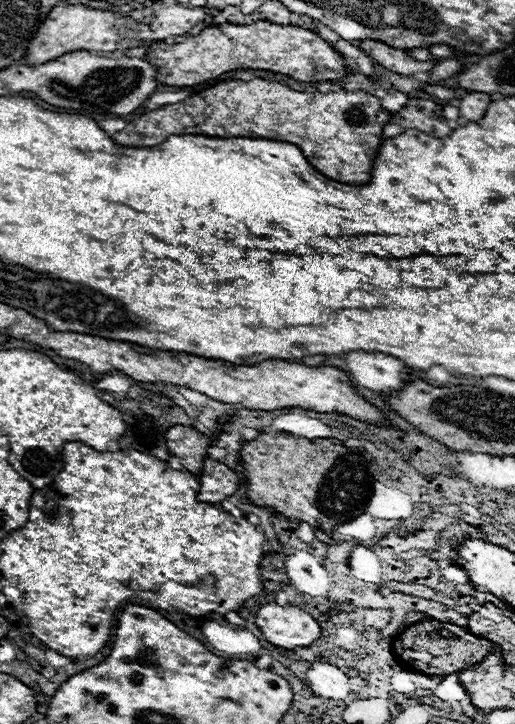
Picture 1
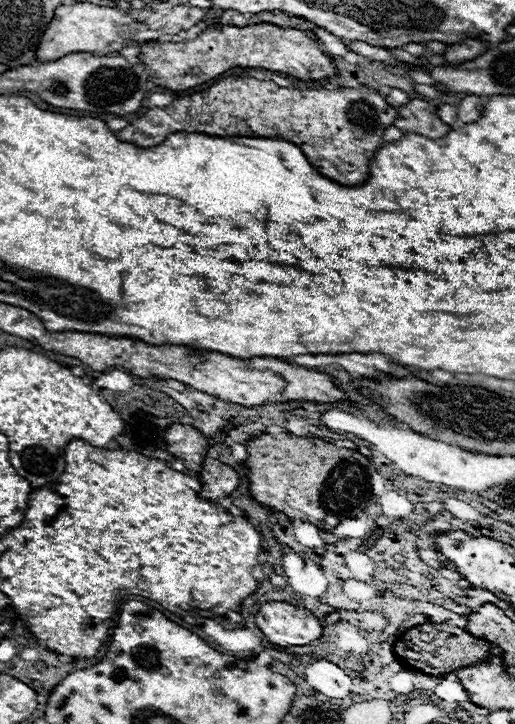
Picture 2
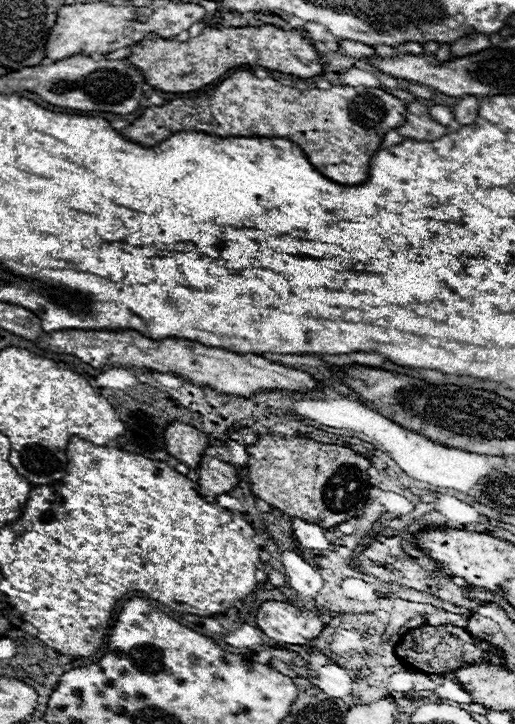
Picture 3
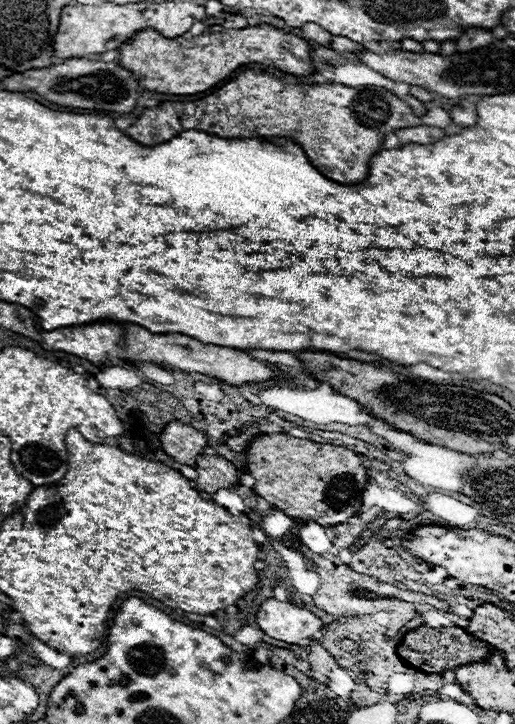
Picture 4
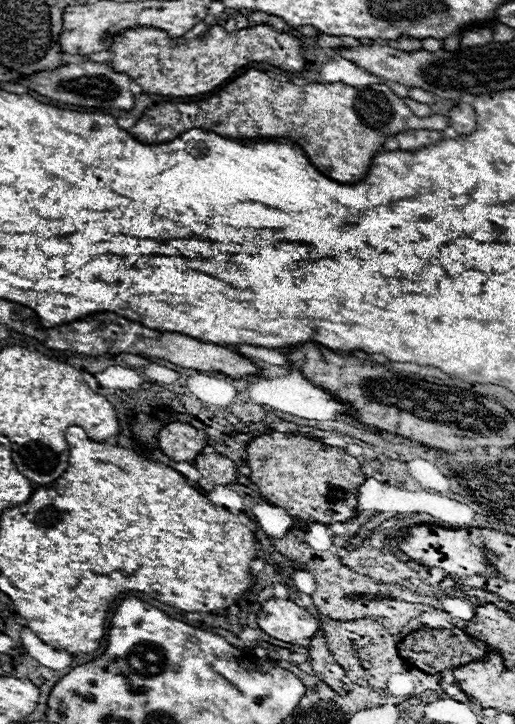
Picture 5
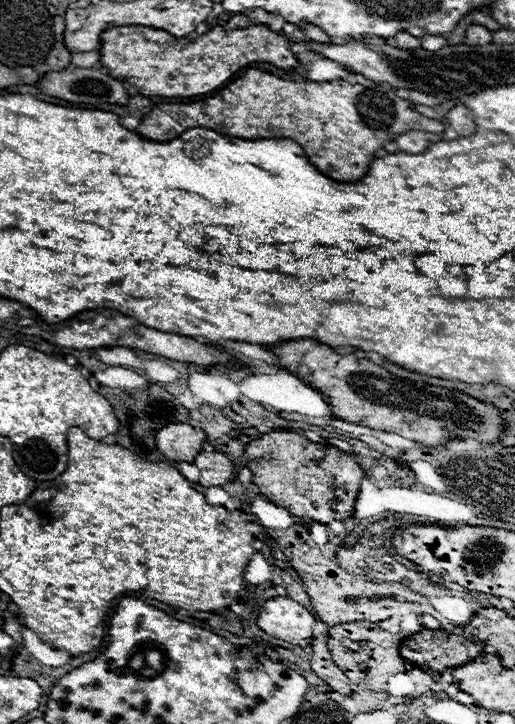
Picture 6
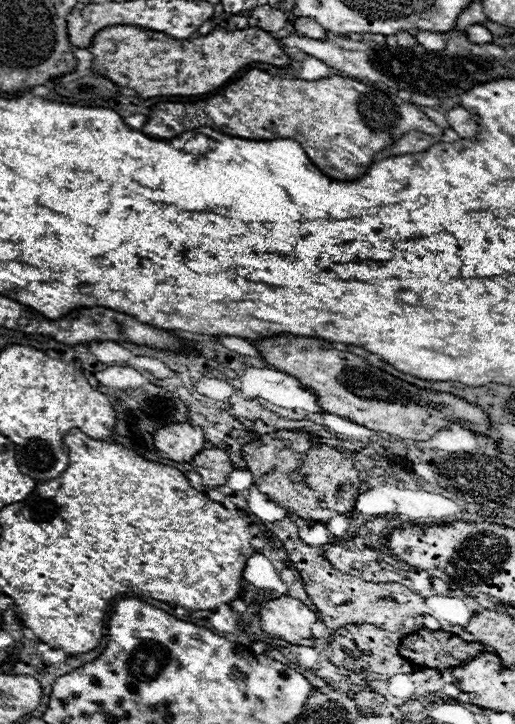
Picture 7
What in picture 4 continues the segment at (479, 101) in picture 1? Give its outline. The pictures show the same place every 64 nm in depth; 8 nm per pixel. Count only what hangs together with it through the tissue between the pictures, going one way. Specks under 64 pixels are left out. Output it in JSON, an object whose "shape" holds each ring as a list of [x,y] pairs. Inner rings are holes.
{"shape":[[[460,100],[460,104],[450,110],[450,118],[460,128],[472,128],[476,126],[476,106],[468,100]]]}

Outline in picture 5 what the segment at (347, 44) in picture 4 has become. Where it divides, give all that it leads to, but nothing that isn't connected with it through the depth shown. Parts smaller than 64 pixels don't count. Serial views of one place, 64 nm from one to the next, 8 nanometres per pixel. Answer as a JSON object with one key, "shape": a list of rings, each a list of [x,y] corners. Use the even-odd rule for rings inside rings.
{"shape":[[[320,32],[314,40],[318,42],[320,48],[326,48],[326,50],[328,50],[328,48],[340,48],[340,46],[344,46],[344,42],[342,42],[338,36],[324,36],[322,32]]]}

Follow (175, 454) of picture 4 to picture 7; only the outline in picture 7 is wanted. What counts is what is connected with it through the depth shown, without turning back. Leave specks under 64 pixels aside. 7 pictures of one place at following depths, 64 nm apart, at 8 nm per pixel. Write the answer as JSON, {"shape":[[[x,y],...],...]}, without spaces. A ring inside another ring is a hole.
{"shape":[[[188,422],[170,424],[154,434],[156,450],[174,462],[192,462],[192,458],[204,448],[204,442],[204,432]]]}

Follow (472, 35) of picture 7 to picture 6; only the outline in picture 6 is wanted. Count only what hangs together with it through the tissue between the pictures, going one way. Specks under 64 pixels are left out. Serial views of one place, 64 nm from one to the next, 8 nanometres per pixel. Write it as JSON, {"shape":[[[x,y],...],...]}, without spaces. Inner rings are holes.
{"shape":[[[468,26],[466,30],[466,38],[464,38],[466,44],[488,44],[492,42],[492,32],[484,26]]]}

